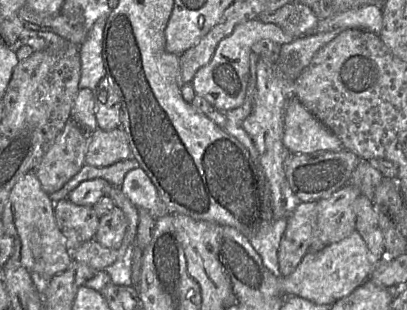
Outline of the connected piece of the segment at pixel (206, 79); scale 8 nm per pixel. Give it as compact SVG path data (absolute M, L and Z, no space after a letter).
M258 19L248 20L235 26L230 35L217 45L210 61L200 68L192 80L196 95L206 99L215 110L227 112L238 108L244 102L249 79L249 55L252 46L262 39L280 45L294 41L298 36L287 34L281 27L264 23Z

